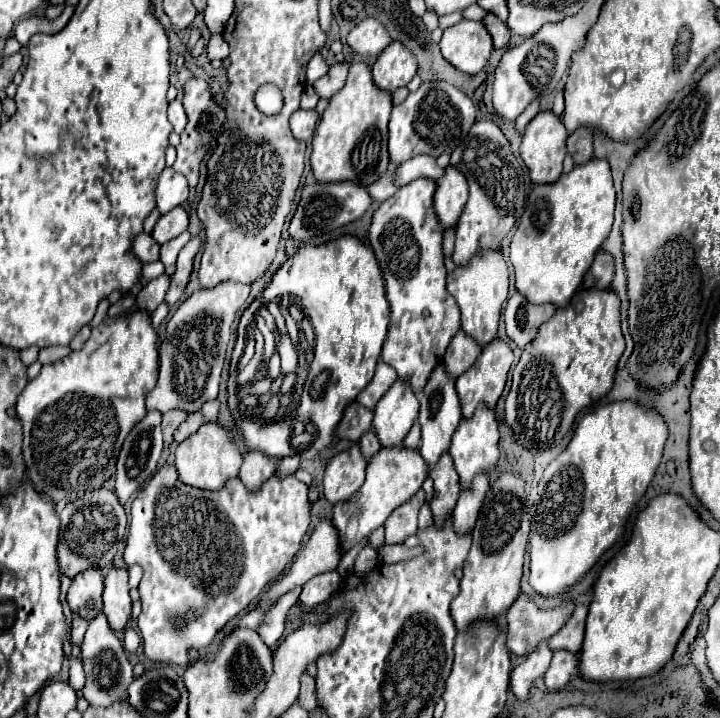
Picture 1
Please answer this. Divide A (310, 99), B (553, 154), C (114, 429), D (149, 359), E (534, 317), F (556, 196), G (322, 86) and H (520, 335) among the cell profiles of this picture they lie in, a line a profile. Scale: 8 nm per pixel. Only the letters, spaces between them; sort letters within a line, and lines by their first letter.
A
B
C D
E H
F
G

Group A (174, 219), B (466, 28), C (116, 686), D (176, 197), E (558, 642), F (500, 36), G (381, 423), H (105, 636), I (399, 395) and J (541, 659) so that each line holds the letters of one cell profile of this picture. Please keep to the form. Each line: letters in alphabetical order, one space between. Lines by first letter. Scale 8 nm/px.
A
B
C H
D
E
F
G I
J

